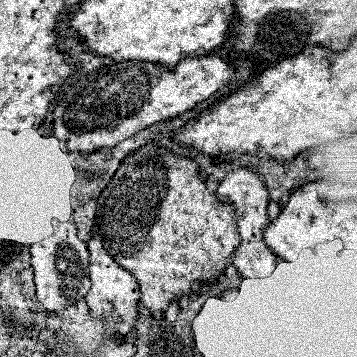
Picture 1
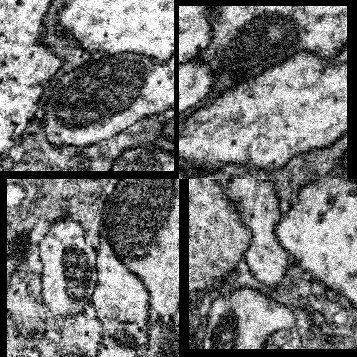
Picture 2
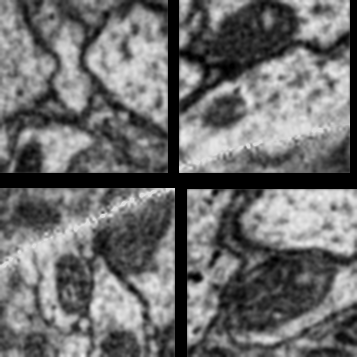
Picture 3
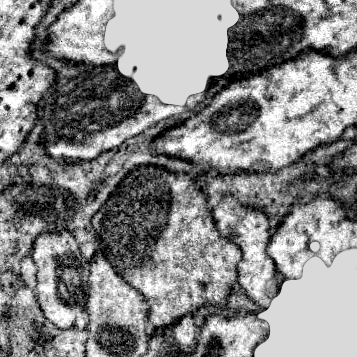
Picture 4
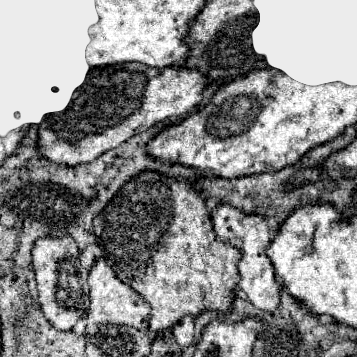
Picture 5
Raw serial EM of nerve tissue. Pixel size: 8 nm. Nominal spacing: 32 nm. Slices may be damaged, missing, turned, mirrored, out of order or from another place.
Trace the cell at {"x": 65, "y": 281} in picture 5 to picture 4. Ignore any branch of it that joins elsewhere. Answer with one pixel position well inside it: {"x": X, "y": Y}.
{"x": 62, "y": 278}

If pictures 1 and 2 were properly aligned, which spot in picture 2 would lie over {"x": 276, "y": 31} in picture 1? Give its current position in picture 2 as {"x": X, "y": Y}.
{"x": 265, "y": 36}

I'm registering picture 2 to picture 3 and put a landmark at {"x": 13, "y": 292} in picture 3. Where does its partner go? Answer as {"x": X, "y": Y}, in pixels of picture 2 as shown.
{"x": 18, "y": 284}

